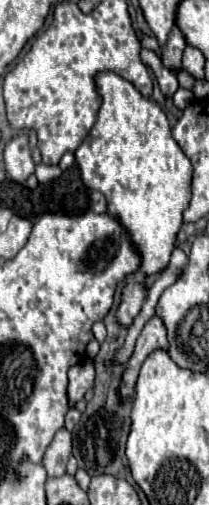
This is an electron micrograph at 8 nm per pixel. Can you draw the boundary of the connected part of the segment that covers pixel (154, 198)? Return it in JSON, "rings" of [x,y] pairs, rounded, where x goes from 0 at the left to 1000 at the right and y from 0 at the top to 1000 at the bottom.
{"rings":[[[536,141],[459,145],[450,160],[459,160],[459,180],[488,196],[488,212],[469,220],[469,236],[459,236],[450,251],[431,255],[431,263],[411,267],[411,275],[364,295],[354,307],[364,307],[364,323],[383,331],[392,358],[411,362],[411,370],[498,382],[498,390],[517,398],[517,422],[555,426],[574,434],[574,442],[612,453],[651,497],[679,505],[670,533],[603,549],[612,564],[584,580],[584,600],[565,608],[574,640],[622,644],[699,592],[699,572],[679,564],[689,545],[785,533],[813,517],[842,461],[871,446],[871,418],[890,414],[890,406],[909,398],[919,327],[909,327],[909,315],[880,307],[880,299],[833,279],[833,271],[813,267],[813,244],[804,244],[794,224],[727,192],[689,192],[622,160],[584,156],[574,149],[555,149]]]}

